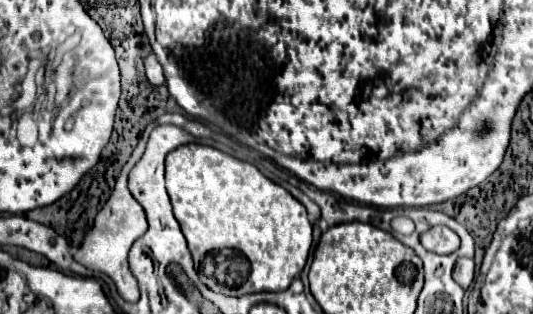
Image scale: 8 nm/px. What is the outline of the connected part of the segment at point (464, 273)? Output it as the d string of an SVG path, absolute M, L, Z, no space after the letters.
M458 259L452 277L458 285L462 285L462 289L468 289L474 279L474 259Z

